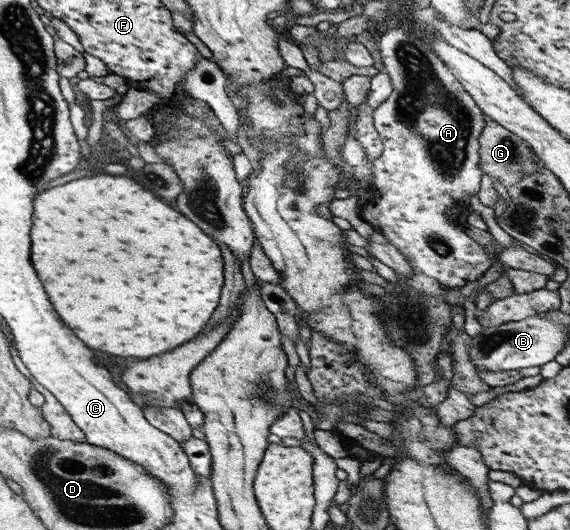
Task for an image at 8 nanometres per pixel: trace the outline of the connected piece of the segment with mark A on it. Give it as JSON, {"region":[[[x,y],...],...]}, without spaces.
{"region":[[[394,25],[380,36],[378,49],[381,63],[391,79],[391,93],[373,109],[373,125],[382,150],[372,161],[373,184],[369,188],[373,195],[357,213],[364,222],[386,237],[413,270],[419,270],[445,287],[460,288],[477,280],[492,264],[491,257],[467,237],[461,225],[445,218],[446,208],[464,206],[466,198],[478,192],[478,139],[485,125],[484,114],[445,63],[431,51],[425,37]]]}

